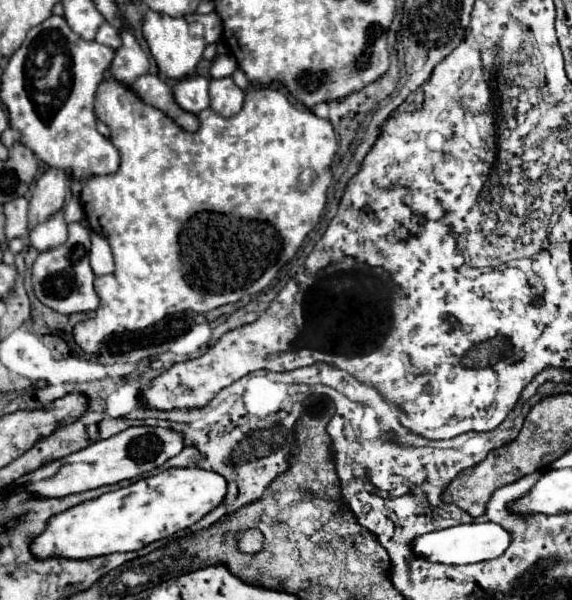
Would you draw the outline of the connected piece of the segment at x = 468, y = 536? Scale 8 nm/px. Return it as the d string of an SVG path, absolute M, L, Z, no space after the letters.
M467 523L455 525L441 531L431 531L413 541L413 551L419 557L425 557L433 563L445 565L467 565L467 563L481 563L503 555L503 551L511 545L511 533L497 523Z

